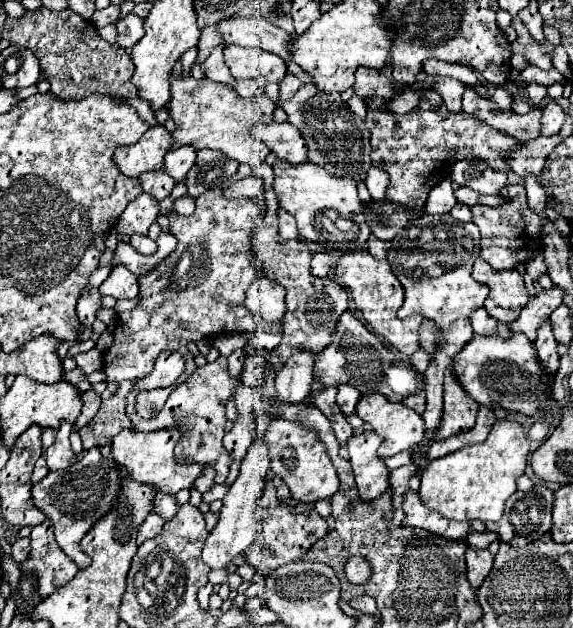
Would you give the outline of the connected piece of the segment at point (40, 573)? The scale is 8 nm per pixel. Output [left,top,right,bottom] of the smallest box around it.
[20,520,80,598]

